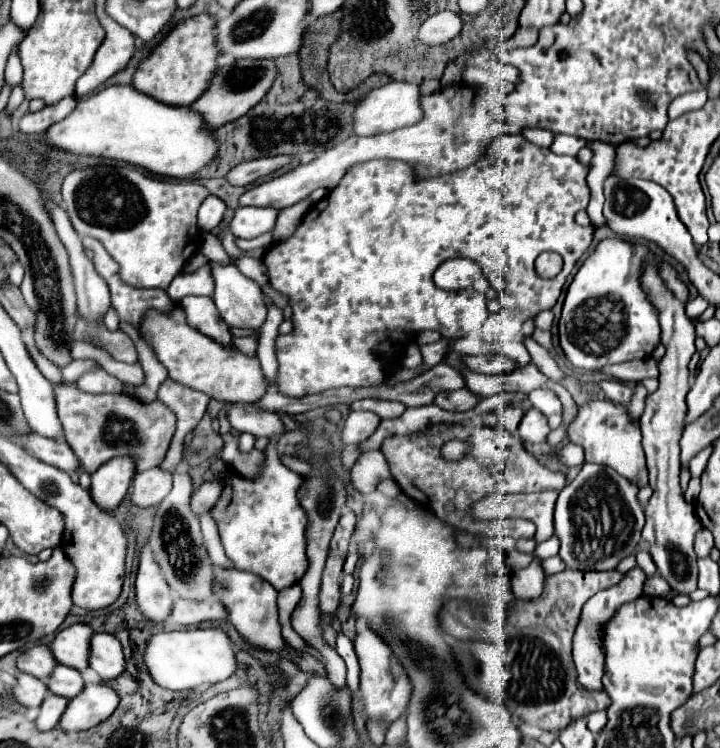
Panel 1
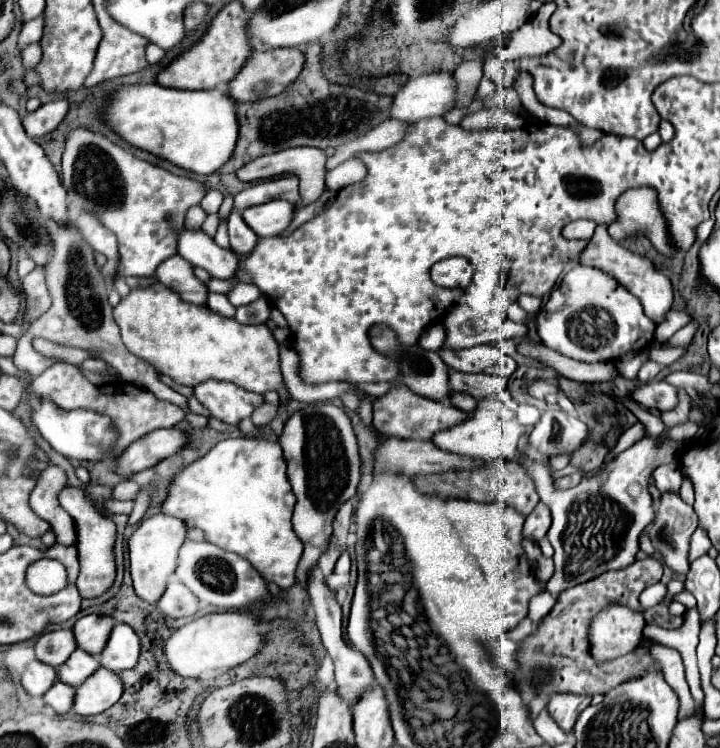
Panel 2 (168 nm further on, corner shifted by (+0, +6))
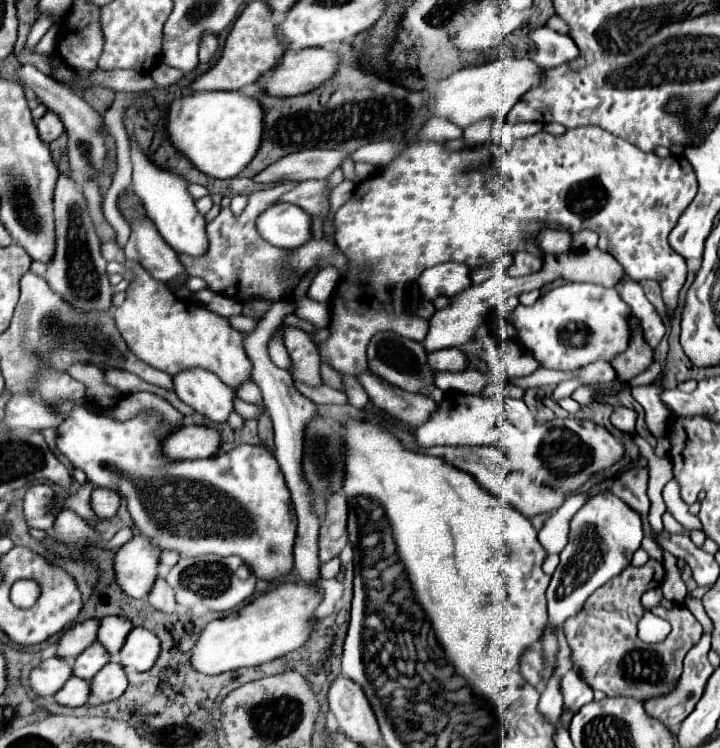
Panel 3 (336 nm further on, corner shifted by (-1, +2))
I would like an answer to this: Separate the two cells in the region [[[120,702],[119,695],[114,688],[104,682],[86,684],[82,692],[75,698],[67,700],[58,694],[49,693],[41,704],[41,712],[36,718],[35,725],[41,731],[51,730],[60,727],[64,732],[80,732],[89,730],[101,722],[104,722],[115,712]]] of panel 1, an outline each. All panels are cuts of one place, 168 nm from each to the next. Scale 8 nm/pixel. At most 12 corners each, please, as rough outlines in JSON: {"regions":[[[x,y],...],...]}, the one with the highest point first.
{"regions":[[[88,683],[68,700],[58,727],[89,730],[119,702],[107,683]],[[49,693],[35,725],[41,731],[58,727],[68,700]]]}

